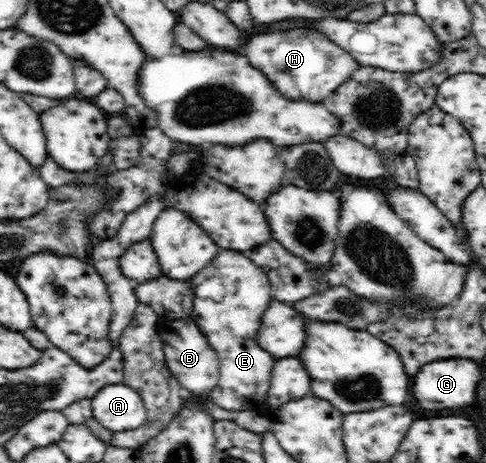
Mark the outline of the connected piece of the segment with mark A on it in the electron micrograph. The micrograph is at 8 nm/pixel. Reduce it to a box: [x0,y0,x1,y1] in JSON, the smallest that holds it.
[91,386,148,433]

